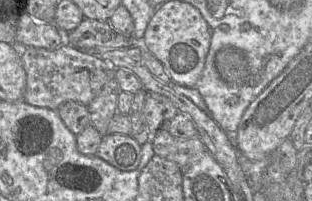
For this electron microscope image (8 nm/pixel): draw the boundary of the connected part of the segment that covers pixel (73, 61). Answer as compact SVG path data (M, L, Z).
M64 42L54 50L20 47L20 57L26 72L23 100L31 105L57 110L67 101L85 106L96 97L102 87L115 77L116 68L104 59Z

